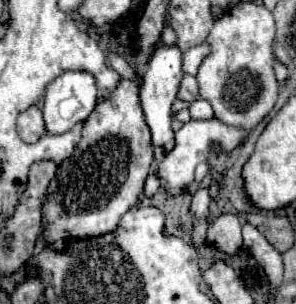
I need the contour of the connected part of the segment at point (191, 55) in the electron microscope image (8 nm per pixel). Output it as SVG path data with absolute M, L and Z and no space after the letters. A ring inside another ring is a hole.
M202 43L202 45L196 45L196 47L188 49L188 51L182 55L182 57L184 57L184 63L182 63L184 73L188 73L188 75L196 75L198 67L200 67L202 59L208 55L208 51L210 51L208 43Z

